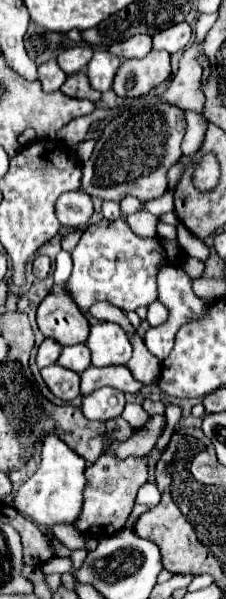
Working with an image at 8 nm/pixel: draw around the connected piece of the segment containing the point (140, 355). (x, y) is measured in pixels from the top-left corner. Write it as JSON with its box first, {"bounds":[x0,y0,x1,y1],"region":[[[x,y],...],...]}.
{"bounds":[126,334,160,386],"region":[[[138,334],[132,336],[132,348],[134,348],[132,358],[126,364],[132,372],[132,376],[138,382],[142,382],[144,386],[154,384],[158,380],[158,374],[160,374],[160,360],[152,352],[148,352],[148,348],[144,346],[144,342]]]}

